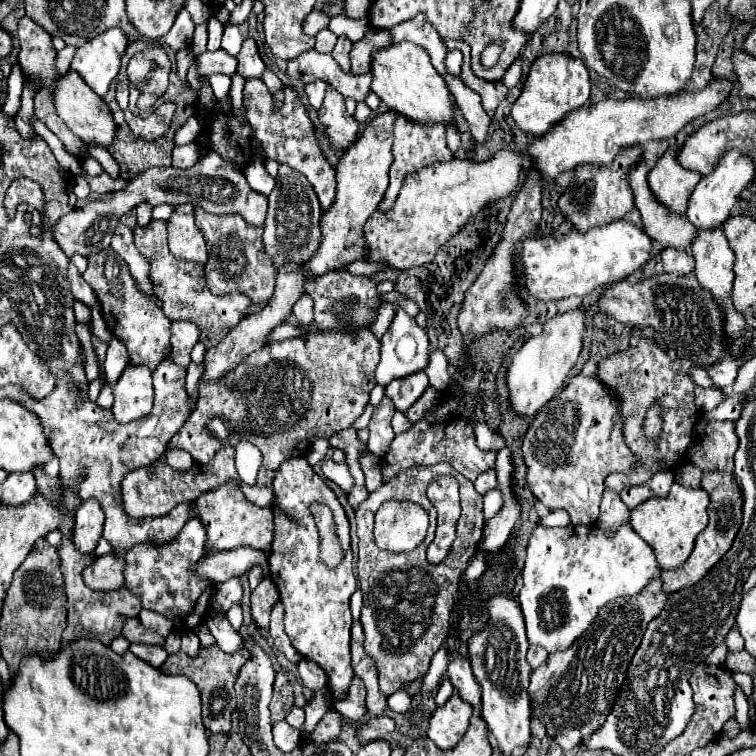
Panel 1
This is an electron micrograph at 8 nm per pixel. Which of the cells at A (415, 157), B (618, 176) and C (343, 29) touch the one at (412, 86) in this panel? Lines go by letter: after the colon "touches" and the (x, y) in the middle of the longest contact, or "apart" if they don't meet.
A: touches (417, 122)
B: apart
C: apart

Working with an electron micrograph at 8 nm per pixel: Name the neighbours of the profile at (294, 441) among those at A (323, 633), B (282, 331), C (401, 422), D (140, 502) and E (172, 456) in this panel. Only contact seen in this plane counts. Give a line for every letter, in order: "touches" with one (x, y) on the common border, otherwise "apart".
A: touches (281, 463)
B: touches (286, 339)
C: apart
D: touches (214, 455)
E: touches (185, 451)

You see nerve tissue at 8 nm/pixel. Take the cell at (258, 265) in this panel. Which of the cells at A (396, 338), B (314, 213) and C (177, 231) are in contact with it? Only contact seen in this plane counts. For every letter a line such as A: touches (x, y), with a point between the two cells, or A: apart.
A: apart
B: touches (267, 251)
C: touches (202, 234)

